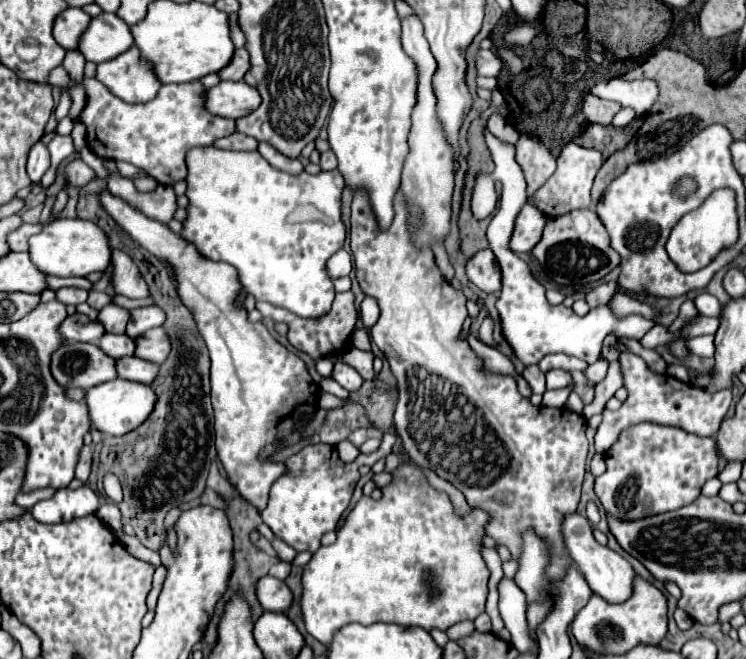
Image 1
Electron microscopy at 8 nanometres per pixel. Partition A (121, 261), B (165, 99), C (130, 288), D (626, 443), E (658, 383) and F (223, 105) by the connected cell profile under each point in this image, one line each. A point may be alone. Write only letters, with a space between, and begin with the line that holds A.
A C
B
D
E
F

